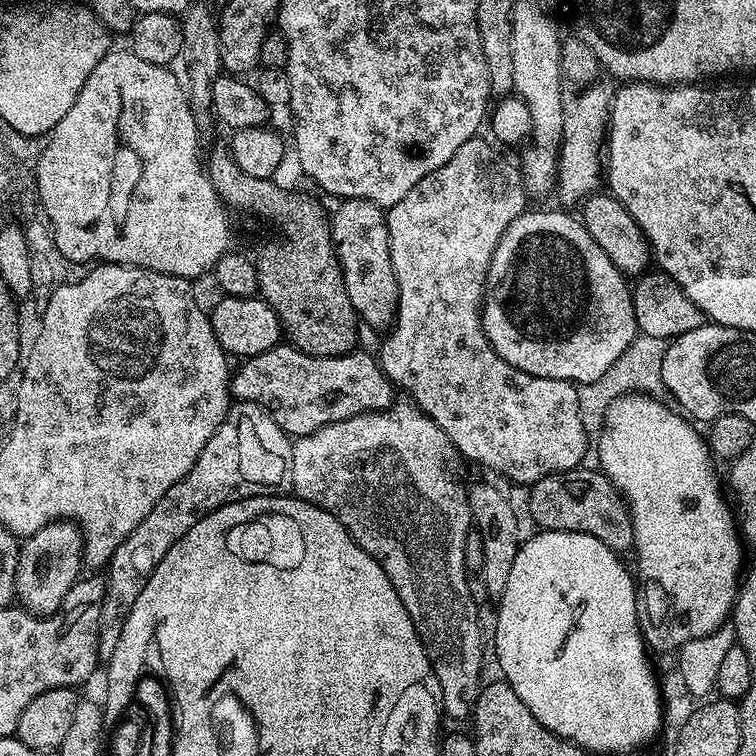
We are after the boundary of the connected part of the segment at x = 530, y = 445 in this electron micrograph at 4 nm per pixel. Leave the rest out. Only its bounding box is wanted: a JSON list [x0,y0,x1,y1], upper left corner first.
[378,138,590,486]

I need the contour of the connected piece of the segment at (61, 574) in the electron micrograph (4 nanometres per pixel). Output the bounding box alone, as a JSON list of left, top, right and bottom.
[15,520,84,616]

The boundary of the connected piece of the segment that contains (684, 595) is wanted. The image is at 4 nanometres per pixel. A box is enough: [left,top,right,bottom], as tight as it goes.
[594,394,746,654]

